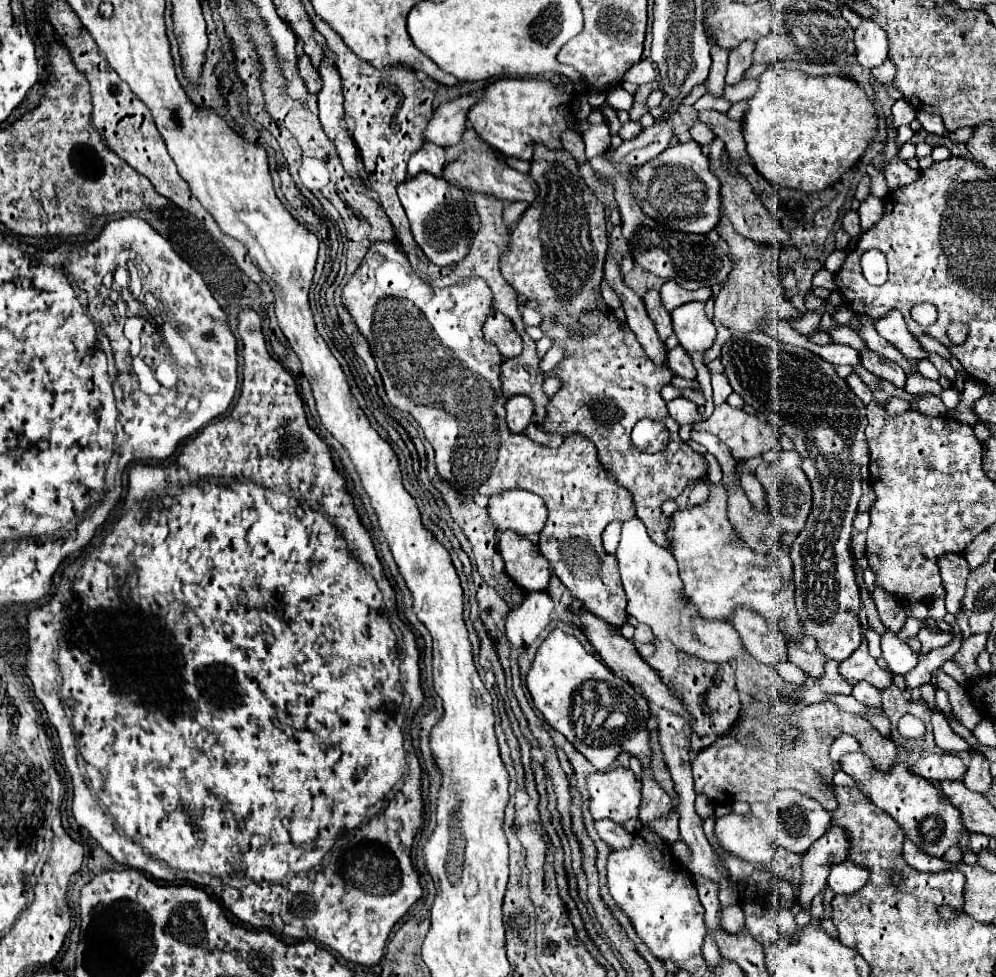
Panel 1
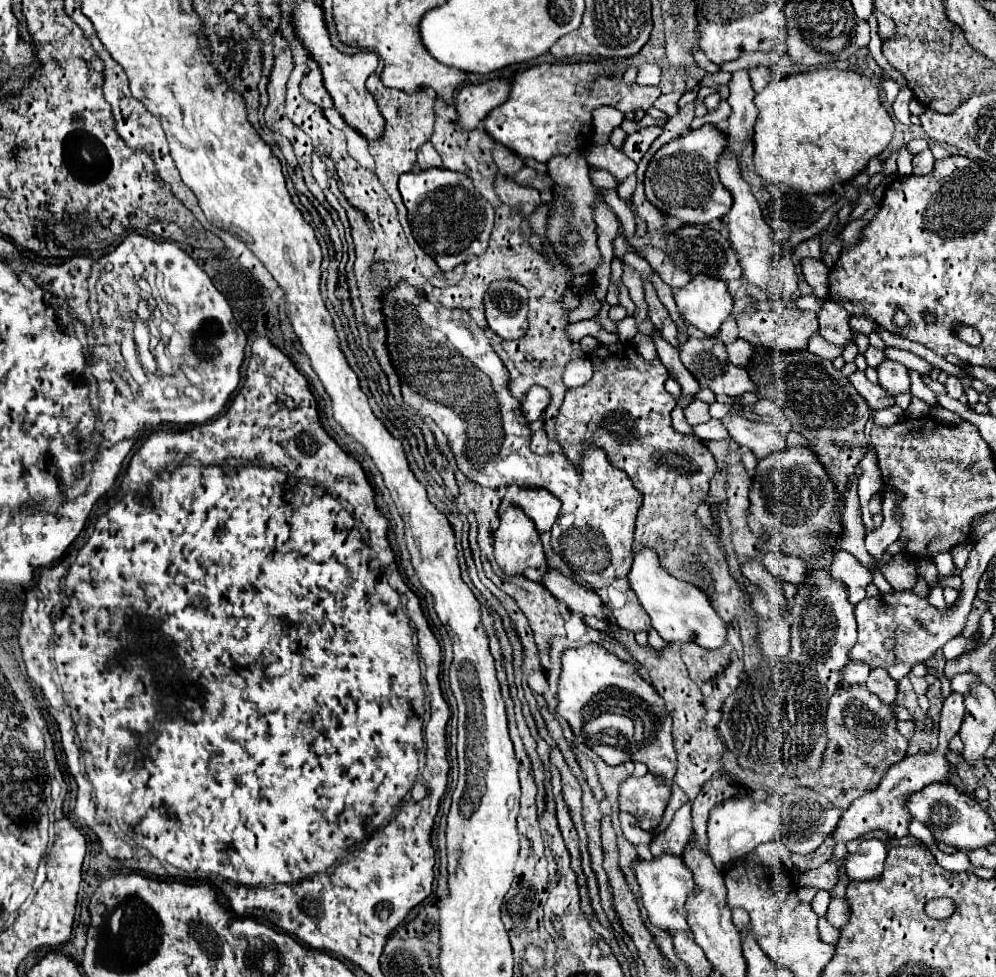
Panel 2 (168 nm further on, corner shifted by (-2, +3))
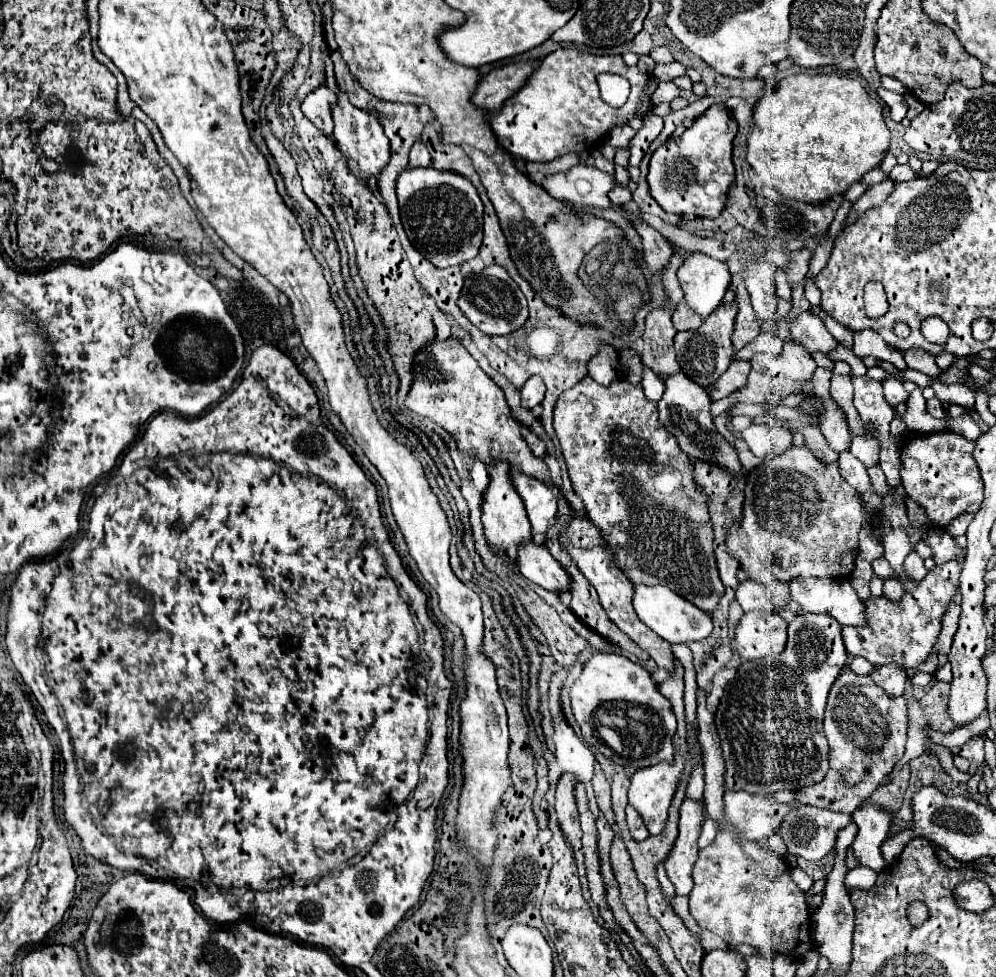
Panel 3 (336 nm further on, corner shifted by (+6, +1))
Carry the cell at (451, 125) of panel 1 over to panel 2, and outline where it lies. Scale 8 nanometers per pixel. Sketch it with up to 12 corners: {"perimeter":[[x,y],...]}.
{"perimeter":[[509,78],[465,86],[459,126],[473,130],[509,98]]}

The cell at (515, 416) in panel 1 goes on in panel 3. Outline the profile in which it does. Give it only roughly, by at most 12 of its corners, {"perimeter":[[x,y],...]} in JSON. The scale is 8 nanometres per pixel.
{"perimeter":[[531,376],[521,388],[521,406],[533,410],[545,398],[545,384]]}

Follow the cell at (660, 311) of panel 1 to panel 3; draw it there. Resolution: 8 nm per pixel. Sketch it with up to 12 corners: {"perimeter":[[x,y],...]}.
{"perimeter":[[675,304],[645,318],[641,360],[659,378],[679,372],[671,324]]}

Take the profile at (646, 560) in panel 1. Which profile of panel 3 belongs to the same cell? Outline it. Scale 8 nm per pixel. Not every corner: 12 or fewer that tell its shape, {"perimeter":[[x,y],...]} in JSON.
{"perimeter":[[633,584],[639,620],[669,644],[703,640],[711,616],[667,586]]}

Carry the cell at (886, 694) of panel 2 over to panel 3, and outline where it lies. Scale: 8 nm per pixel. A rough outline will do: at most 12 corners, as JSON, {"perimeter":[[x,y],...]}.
{"perimeter":[[895,664],[875,668],[871,680],[889,696],[901,696],[907,674]]}

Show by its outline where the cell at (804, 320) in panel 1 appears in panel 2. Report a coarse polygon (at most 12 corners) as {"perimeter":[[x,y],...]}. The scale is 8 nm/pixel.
{"perimeter":[[811,338],[807,350],[823,360],[835,360],[843,350],[823,340]]}

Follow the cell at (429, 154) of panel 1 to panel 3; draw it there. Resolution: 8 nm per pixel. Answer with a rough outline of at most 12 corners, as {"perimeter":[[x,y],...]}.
{"perimeter":[[423,142],[413,144],[409,154],[411,168],[431,166]]}

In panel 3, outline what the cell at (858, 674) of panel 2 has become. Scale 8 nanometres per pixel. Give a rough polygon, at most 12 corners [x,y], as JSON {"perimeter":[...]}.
{"perimeter":[[861,656],[851,660],[849,668],[855,674],[867,676],[873,664]]}

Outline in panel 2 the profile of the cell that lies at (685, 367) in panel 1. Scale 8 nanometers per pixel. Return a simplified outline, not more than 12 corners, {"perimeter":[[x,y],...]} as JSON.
{"perimeter":[[719,336],[689,338],[681,362],[703,388],[755,392],[747,370],[727,360]]}

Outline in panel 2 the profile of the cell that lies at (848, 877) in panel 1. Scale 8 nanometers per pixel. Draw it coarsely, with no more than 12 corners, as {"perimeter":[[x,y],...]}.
{"perimeter":[[879,838],[847,856],[851,880],[873,880],[883,872],[887,846]]}

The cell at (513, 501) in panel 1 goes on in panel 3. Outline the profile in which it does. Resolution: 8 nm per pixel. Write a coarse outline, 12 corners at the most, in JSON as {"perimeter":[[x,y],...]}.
{"perimeter":[[515,472],[533,534],[545,534],[557,496],[541,480]]}

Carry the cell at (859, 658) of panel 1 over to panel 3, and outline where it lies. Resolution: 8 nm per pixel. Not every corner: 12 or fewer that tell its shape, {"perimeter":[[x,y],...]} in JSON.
{"perimeter":[[963,560],[843,626],[849,656],[913,670],[933,652]]}

